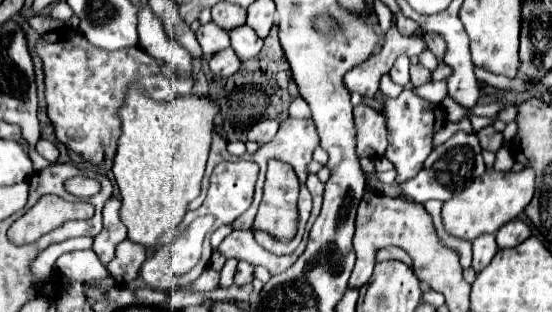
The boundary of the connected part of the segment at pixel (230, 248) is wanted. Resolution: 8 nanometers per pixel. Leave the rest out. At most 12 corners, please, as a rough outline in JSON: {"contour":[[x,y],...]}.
{"contour":[[234,230],[216,248],[224,258],[260,264],[270,274],[290,268],[304,252],[276,258],[264,250],[252,230]]}

